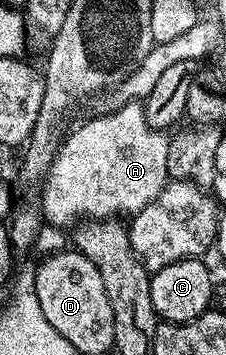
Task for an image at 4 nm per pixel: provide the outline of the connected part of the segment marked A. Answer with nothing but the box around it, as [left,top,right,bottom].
[38,101,170,228]

